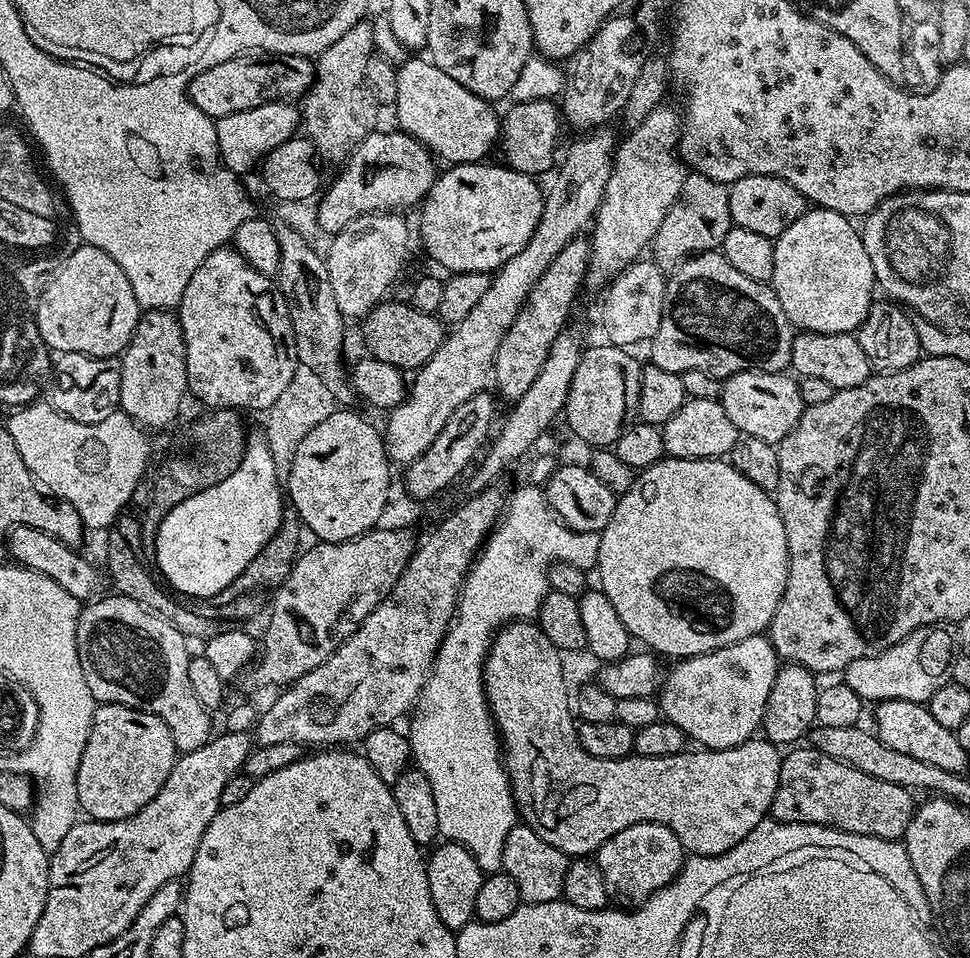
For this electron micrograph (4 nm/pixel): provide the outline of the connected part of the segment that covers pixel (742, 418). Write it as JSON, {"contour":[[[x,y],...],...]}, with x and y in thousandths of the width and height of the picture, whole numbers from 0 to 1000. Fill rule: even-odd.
{"contour":[[[762,388],[749,394],[742,407],[741,420],[764,453],[786,457],[798,465],[803,465],[810,453],[814,453],[831,425],[824,400],[808,388]]]}

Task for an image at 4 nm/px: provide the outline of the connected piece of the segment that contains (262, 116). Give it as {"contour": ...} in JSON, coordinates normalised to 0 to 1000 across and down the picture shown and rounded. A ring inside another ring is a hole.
{"contour":[[[288,104],[226,122],[223,125],[223,139],[227,167],[238,180],[244,182],[253,182],[252,180],[258,178],[259,175],[267,176],[278,157],[291,152],[291,148],[306,141],[310,129],[310,114],[304,108]]]}

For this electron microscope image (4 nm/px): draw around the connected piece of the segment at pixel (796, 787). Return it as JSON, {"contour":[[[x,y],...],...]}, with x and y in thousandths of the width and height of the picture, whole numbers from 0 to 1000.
{"contour":[[[821,779],[807,786],[802,808],[802,825],[798,825],[795,855],[807,860],[842,860],[876,871],[931,878],[932,867],[942,847],[941,828],[937,824],[922,820],[922,816],[909,816],[909,812],[889,808],[889,804],[880,804],[880,800],[872,800],[860,791],[852,791],[852,787],[847,787],[842,781],[825,780],[829,779]]]}

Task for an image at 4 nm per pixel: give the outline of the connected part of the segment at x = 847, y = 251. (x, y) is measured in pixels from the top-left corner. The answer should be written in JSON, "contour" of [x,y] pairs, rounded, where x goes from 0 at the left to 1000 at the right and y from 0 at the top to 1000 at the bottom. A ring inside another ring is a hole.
{"contour":[[[834,216],[805,246],[798,251],[798,286],[794,300],[799,305],[810,332],[818,343],[847,349],[881,348],[901,315],[899,301],[904,300],[897,265],[893,265],[891,247],[875,227],[855,217]]]}

